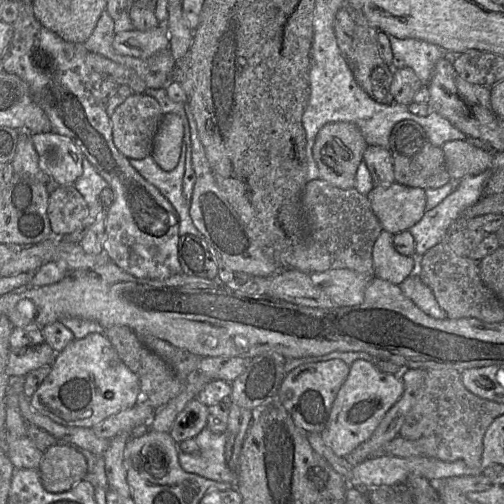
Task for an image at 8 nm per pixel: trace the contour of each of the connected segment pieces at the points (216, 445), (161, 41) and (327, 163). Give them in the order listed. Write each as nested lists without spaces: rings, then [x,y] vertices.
[[[205,427],[194,439],[199,446],[199,452],[187,454],[179,450],[181,468],[206,479],[235,483],[237,476],[225,460],[226,434],[213,433]]]
[[[165,24],[147,30],[131,30],[114,36],[112,46],[114,50],[126,56],[148,58],[161,51],[169,49],[169,35]]]
[[[332,122],[317,133],[312,148],[313,159],[319,171],[319,178],[340,189],[352,189],[355,185],[357,168],[363,161],[368,144],[360,129],[349,122]]]

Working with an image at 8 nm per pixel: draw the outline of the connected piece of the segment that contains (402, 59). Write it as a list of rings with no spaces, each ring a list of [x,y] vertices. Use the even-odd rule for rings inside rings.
[[[389,36],[393,53],[390,67],[393,70],[411,68],[422,82],[427,86],[435,64],[445,57],[453,57],[442,48],[418,39],[401,39]]]

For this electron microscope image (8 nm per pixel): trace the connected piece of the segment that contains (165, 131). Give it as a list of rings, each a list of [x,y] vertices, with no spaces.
[[[166,113],[153,141],[152,157],[165,171],[174,169],[181,155],[184,136],[183,120],[174,113]]]

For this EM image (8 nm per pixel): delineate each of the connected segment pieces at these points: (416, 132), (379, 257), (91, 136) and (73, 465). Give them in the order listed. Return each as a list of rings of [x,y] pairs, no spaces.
[[[401,121],[393,127],[388,150],[393,158],[395,183],[426,190],[440,188],[451,179],[441,147],[432,145],[424,130],[414,121]]]
[[[382,231],[372,251],[374,277],[400,285],[418,270],[417,257],[400,254],[393,245],[394,234]]]
[[[21,1],[18,17],[12,25],[13,37],[1,58],[4,71],[17,75],[27,83],[32,100],[44,111],[48,117],[52,132],[70,138],[81,150],[83,155],[95,167],[96,171],[107,181],[108,185],[115,192],[115,200],[113,204],[106,209],[106,237],[104,240],[104,251],[108,253],[111,261],[114,262],[119,268],[138,278],[166,279],[170,276],[181,273],[182,269],[178,258],[178,242],[180,238],[179,215],[172,204],[167,200],[167,198],[165,198],[154,185],[145,180],[141,174],[130,164],[129,159],[125,157],[114,145],[110,117],[107,114],[106,107],[101,102],[100,91],[103,78],[97,72],[88,67],[85,63],[85,58],[89,51],[86,49],[83,43],[67,42],[54,32],[42,26],[34,15],[32,2]]]
[[[56,443],[44,452],[39,471],[45,490],[62,493],[85,479],[88,464],[85,456],[73,445]]]

